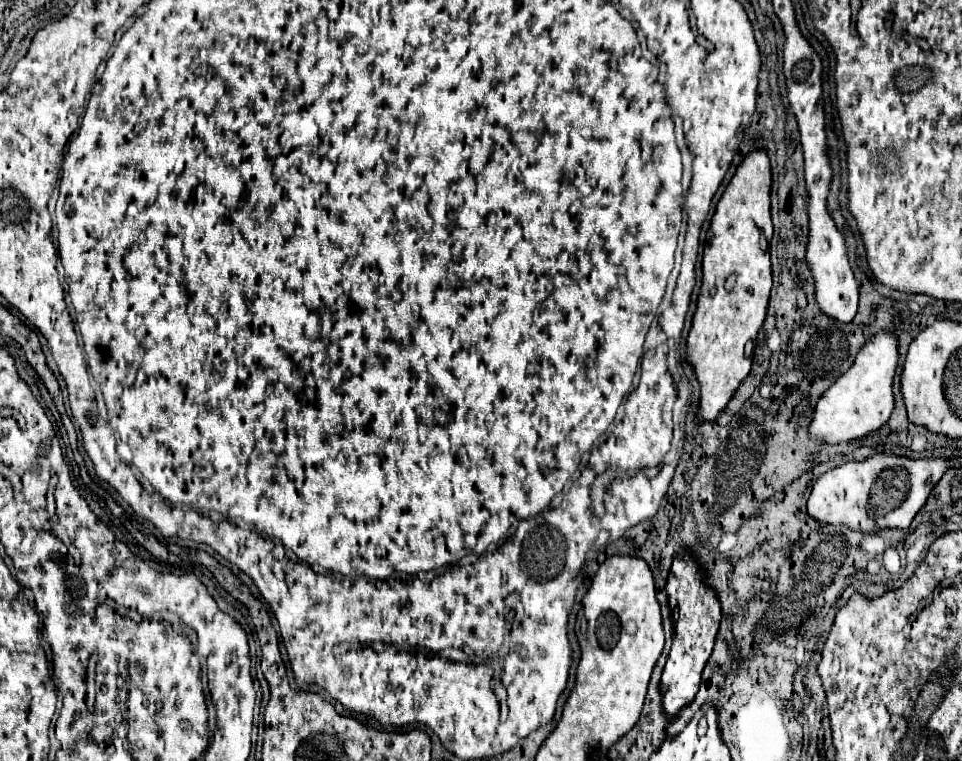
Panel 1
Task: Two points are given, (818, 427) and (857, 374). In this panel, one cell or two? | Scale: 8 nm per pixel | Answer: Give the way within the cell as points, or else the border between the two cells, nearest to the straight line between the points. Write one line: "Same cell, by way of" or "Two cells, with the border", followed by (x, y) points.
Same cell, by way of (842, 406)

